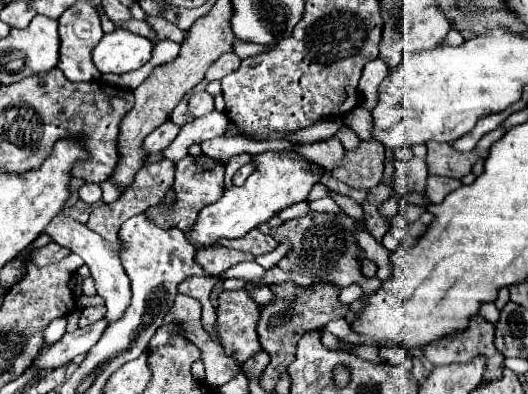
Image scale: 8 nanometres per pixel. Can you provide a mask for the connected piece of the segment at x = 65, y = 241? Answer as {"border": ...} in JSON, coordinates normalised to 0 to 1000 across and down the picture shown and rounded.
{"border":[[[110,541],[102,551],[102,561],[95,561],[87,571],[87,596],[95,596],[95,607],[125,632],[133,632],[136,642],[152,647],[163,673],[174,688],[174,703],[182,713],[182,739],[189,754],[201,759],[201,810],[212,820],[223,805],[231,805],[239,774],[246,774],[246,708],[239,703],[239,688],[231,683],[231,668],[223,662],[223,642],[208,627],[208,617],[201,617],[186,591],[170,586],[163,571],[140,561],[136,551],[129,551],[125,541]]]}

